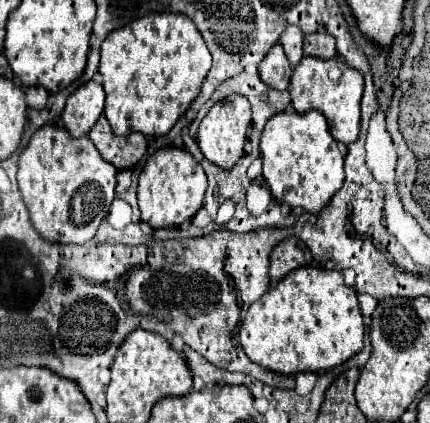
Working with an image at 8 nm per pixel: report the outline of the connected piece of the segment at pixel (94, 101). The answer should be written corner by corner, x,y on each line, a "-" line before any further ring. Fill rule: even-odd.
87,81
67,99
67,105
63,111
65,129
73,137
87,135
91,127
97,123
97,119
101,117
103,105
105,105
103,85
97,81

